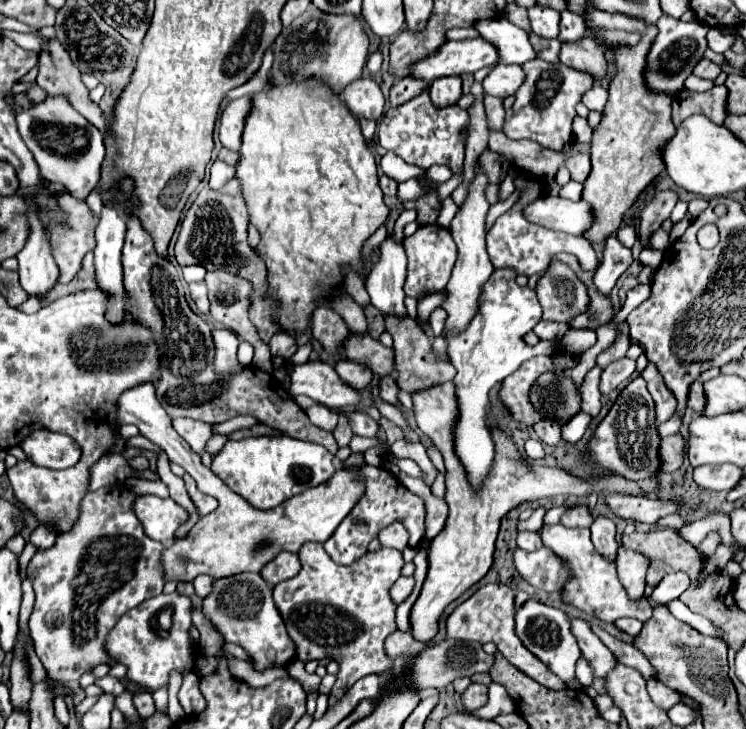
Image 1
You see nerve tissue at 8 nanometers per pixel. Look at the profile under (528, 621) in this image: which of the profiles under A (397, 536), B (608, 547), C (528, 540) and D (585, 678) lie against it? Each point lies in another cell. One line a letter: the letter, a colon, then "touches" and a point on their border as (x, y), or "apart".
A: apart
B: apart
C: apart
D: touches (575, 666)

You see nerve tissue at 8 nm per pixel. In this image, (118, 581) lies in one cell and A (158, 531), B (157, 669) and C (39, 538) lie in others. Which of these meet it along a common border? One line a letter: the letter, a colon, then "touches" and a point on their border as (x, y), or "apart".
A: touches (142, 526)
B: touches (118, 620)
C: touches (49, 547)

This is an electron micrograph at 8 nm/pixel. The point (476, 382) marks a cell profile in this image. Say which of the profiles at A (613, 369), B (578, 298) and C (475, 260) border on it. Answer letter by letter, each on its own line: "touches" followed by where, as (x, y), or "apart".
A: apart
B: touches (539, 302)
C: touches (470, 320)

